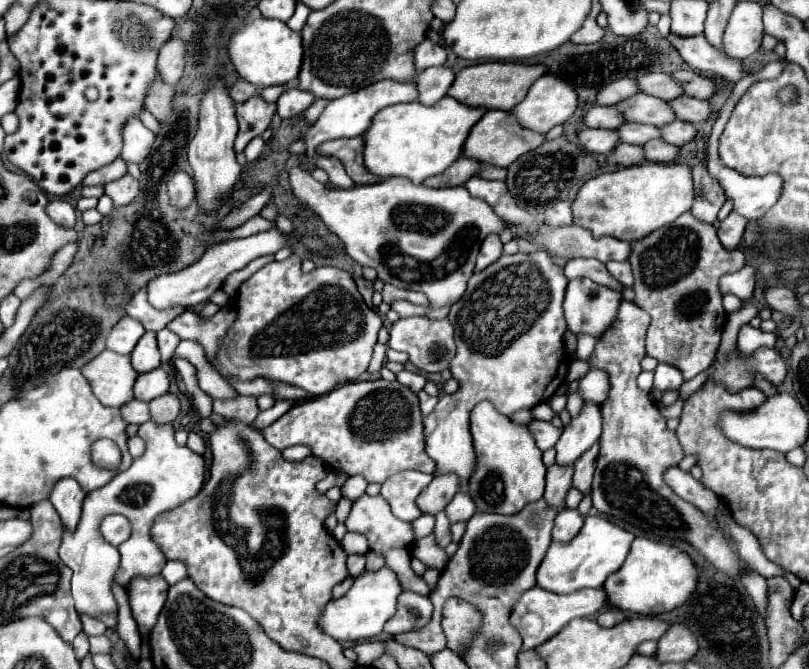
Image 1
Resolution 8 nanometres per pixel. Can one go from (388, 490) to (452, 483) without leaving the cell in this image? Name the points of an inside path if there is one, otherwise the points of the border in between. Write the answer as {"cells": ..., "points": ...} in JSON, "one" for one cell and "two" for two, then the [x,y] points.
{"cells":"two","points":[[424,514],[419,509],[416,500],[421,491],[431,483],[434,474]]}

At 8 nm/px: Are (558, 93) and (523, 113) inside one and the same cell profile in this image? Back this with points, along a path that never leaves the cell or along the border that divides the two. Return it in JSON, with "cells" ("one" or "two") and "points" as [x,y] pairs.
{"cells":"one","points":[[540,102]]}

